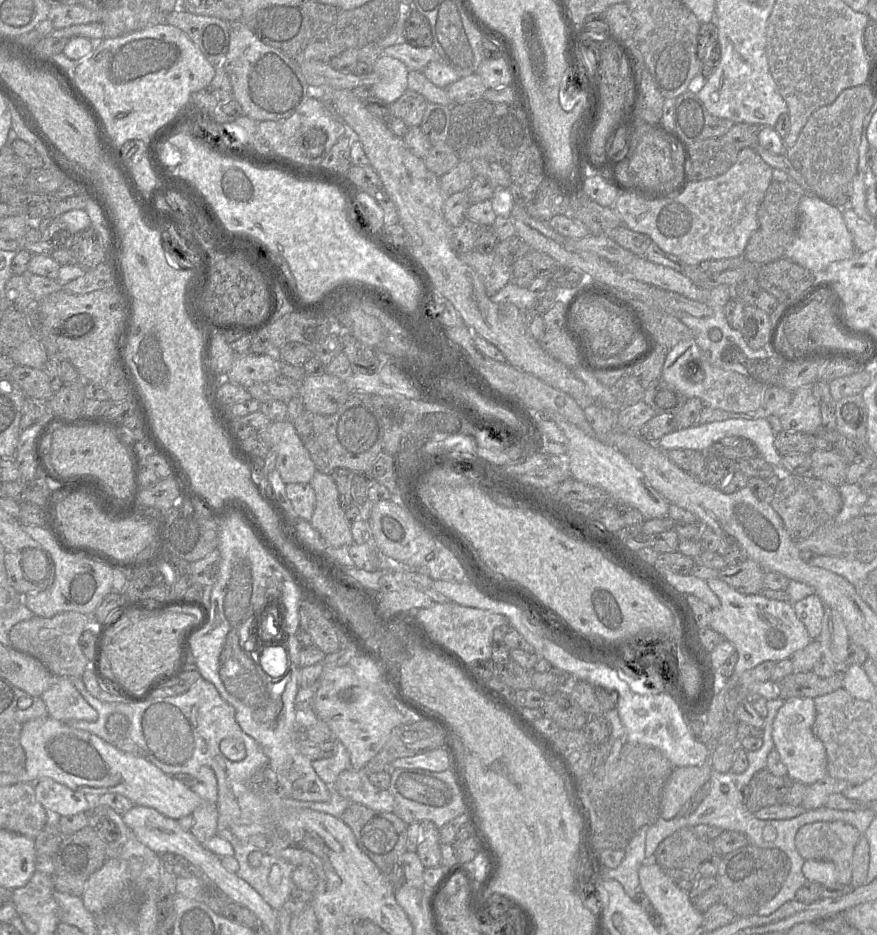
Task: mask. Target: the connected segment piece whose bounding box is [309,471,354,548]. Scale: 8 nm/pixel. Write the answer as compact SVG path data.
M316 471L310 481L316 504L311 520L312 527L321 535L328 547L354 544L351 528L339 502L336 484L330 474Z

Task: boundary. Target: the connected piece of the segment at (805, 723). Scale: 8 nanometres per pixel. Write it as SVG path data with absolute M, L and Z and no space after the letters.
M792 697L785 700L773 721L772 737L774 748L787 767L787 776L792 781L812 784L828 775L827 754L822 741L813 733L816 718L814 699Z

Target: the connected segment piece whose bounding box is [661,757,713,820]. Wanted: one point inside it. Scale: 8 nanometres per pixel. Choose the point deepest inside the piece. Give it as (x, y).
(684, 781)

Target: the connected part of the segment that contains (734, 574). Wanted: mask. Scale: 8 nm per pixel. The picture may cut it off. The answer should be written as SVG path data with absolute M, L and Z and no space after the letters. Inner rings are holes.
M753 560L726 566L718 571L718 578L742 594L756 594L763 589L765 571Z

